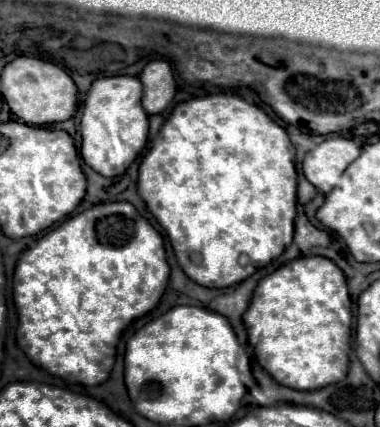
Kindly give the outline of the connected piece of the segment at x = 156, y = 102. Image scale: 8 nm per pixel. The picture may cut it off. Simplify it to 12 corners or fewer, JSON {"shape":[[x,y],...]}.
{"shape":[[167,61],[143,67],[143,107],[149,115],[167,109],[175,77]]}

